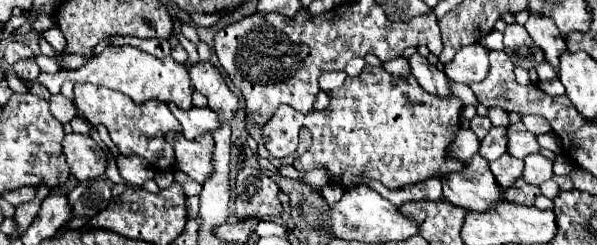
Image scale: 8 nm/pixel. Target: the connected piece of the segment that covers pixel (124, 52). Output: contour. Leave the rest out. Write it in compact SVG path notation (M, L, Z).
M106 47L100 55L92 57L84 67L74 69L74 71L58 71L55 74L41 73L36 81L28 83L31 88L35 83L45 86L52 95L60 93L62 84L65 81L72 83L84 83L90 81L94 85L102 85L114 91L120 91L124 95L128 95L134 105L142 105L142 101L162 101L162 103L174 103L178 105L178 109L192 109L192 85L190 85L190 77L188 71L182 63L176 63L172 57L164 57L158 59L142 49L136 47Z

